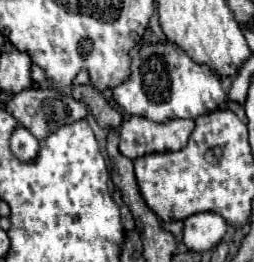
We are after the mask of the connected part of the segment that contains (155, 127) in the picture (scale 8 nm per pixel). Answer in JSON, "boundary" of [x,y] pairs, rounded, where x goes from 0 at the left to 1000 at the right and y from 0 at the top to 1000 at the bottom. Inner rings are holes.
{"boundary":[[[516,443],[469,489],[469,573],[531,611],[602,580],[697,580],[736,557],[768,466],[752,450],[681,450],[642,473],[563,443]]]}

